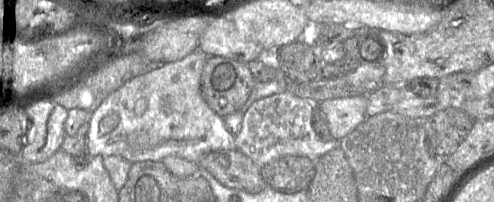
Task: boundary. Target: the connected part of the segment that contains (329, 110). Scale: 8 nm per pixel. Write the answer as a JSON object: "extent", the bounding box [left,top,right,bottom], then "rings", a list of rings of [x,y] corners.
{"extent":[319,96,367,141],"rings":[[[367,96],[327,99],[319,103],[330,134],[340,141],[366,119]]]}

